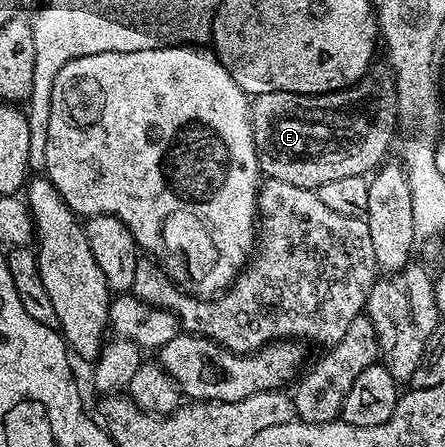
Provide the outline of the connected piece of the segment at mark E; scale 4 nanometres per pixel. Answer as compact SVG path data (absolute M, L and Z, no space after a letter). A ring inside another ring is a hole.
M377 62L352 88L318 96L259 94L252 97L249 113L262 173L270 180L316 190L337 178L368 177L381 167L397 132L397 82L388 63Z

